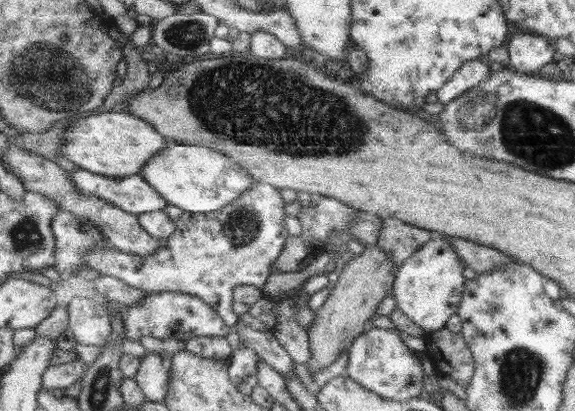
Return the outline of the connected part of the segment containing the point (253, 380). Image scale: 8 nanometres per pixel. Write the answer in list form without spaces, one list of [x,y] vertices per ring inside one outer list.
[[[242,340],[240,348],[231,354],[230,375],[233,382],[245,393],[251,395],[259,382],[259,363],[262,358]]]

